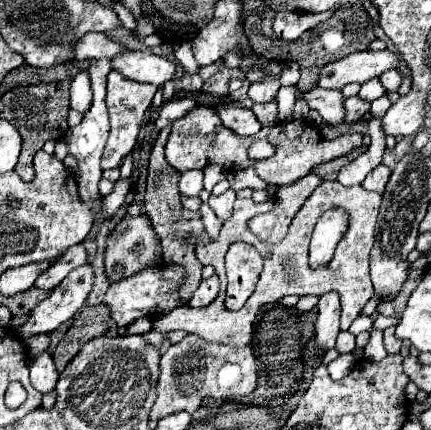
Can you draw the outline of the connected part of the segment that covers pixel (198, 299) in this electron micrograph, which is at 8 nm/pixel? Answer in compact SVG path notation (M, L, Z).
M216 275L202 279L188 304L192 307L204 307L208 303L212 303L212 299L218 295L218 289L220 289L220 283L218 283Z

